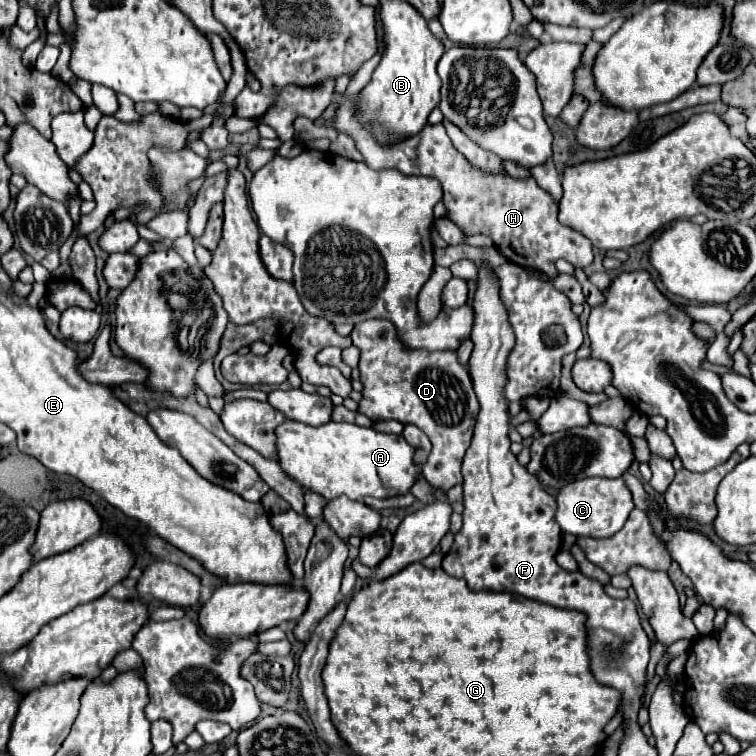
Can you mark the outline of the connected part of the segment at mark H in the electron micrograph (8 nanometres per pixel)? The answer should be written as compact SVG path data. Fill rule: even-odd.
M344 94L334 96L334 102L340 104L336 112L336 128L354 138L356 148L364 156L364 162L372 170L392 168L410 176L436 178L444 190L444 206L448 210L446 218L452 220L466 236L474 236L474 234L490 236L494 246L508 262L518 264L522 268L532 268L544 274L548 280L558 276L558 270L554 266L558 258L564 258L578 268L586 268L592 264L594 256L592 256L590 240L584 234L576 232L574 228L558 222L558 204L548 192L544 192L536 184L532 176L526 180L516 180L506 172L498 172L498 174L482 172L480 168L472 166L450 144L450 138L446 136L442 124L438 126L426 124L426 128L422 128L418 136L412 136L410 140L402 140L402 144L396 144L394 148L378 148L372 136L364 132L358 120L354 120L358 94L352 98L346 98Z

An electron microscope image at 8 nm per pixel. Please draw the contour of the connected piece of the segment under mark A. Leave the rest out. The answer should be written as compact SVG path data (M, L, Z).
M296 420L282 422L274 434L278 464L286 476L298 482L304 490L312 490L326 500L338 496L362 500L364 496L392 498L408 494L420 474L420 468L412 460L414 448L410 448L404 436L384 434L348 422L330 422L314 428Z

